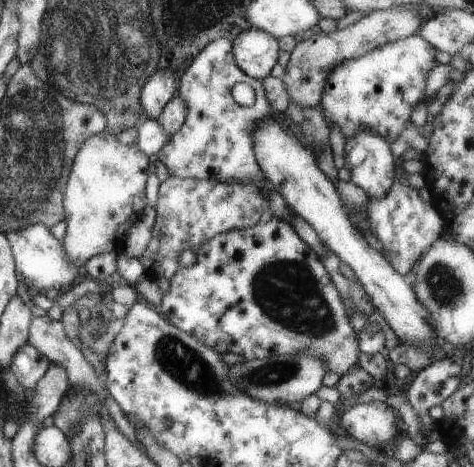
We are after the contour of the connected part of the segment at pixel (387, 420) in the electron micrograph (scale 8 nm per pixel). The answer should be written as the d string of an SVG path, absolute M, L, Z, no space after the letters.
M375 401L357 404L345 413L338 413L340 426L358 441L381 450L380 447L396 436L396 420L393 407Z

